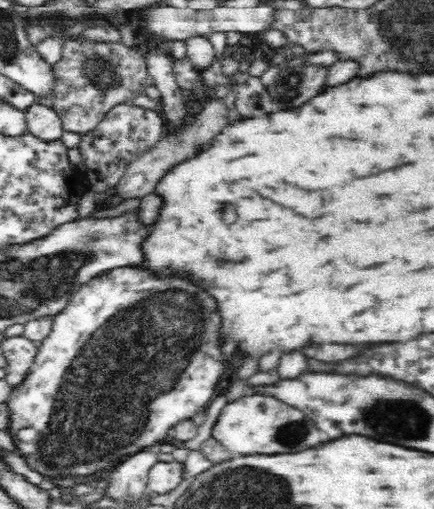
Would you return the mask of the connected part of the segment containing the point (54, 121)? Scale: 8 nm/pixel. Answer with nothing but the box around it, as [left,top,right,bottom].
[24,102,64,141]

